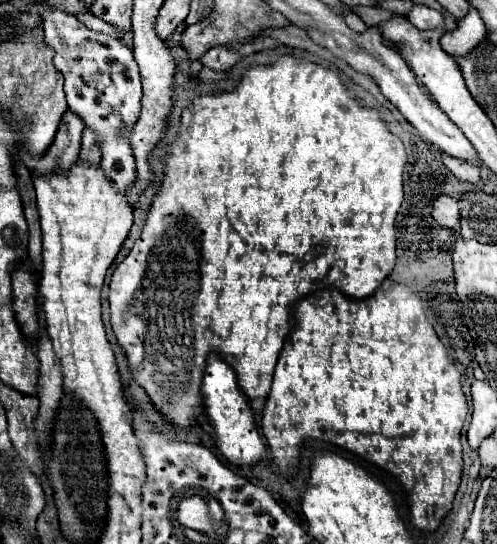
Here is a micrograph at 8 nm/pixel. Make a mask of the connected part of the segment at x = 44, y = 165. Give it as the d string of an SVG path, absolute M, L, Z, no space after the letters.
M66 110L62 116L62 122L60 122L60 128L56 132L54 144L50 144L46 154L40 158L32 158L26 150L22 150L20 156L22 156L24 164L36 174L50 174L56 168L66 170L74 164L74 160L78 160L82 130L84 130L82 118L74 116L74 112Z

